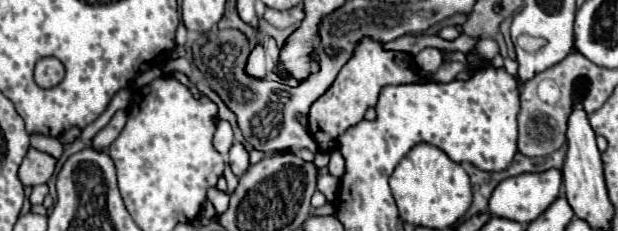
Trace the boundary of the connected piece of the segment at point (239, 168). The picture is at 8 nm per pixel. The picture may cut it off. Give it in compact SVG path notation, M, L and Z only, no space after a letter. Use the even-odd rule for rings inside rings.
M234 143L232 145L232 149L230 149L230 153L228 153L228 163L230 163L230 167L232 167L232 173L236 175L236 177L240 177L250 165L248 165L248 151L244 149L244 145L240 145L240 143Z

